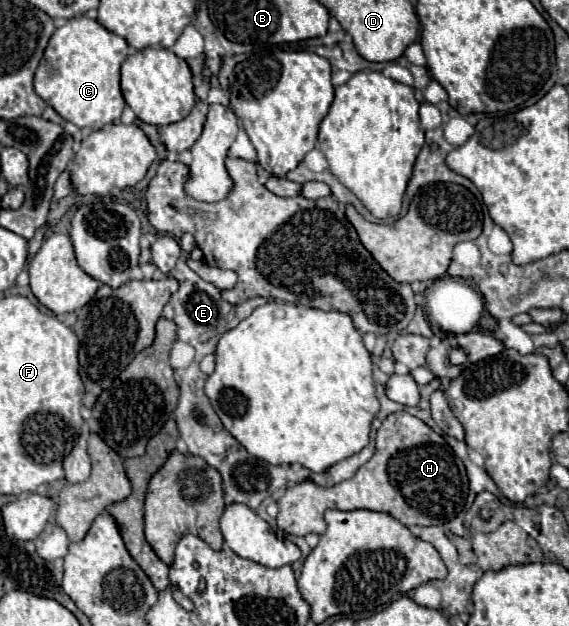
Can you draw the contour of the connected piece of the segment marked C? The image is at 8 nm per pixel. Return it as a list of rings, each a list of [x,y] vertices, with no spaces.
[[[88,16],[72,18],[60,26],[36,69],[34,90],[64,120],[90,130],[100,130],[120,118],[126,102],[120,92],[120,66],[128,56],[124,38],[108,32]]]

